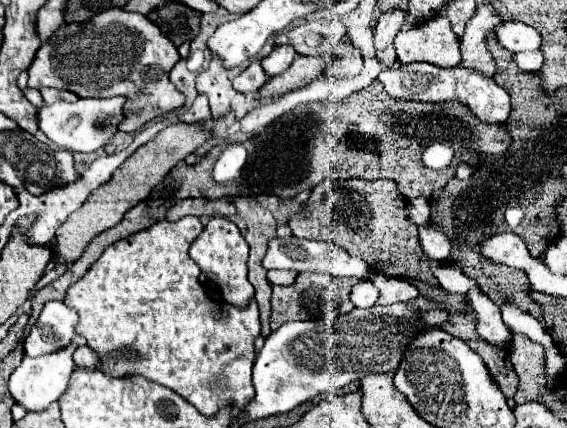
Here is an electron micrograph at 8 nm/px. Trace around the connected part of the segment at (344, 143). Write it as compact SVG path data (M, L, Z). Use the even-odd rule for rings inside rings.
M373 81L369 87L341 99L341 101L323 101L323 103L311 103L311 105L301 105L297 107L295 111L283 115L279 121L275 121L271 125L271 129L267 131L267 137L265 137L265 131L259 131L257 137L245 141L245 149L247 149L247 165L243 169L243 180L235 180L225 185L217 185L217 181L211 176L211 171L213 165L215 164L218 156L215 153L215 147L213 147L207 155L205 155L197 165L177 165L165 179L163 183L159 183L155 187L155 191L151 191L151 195L139 203L137 207L129 209L123 217L121 223L117 223L115 227L99 233L85 249L85 253L67 267L67 271L55 279L53 283L49 283L47 287L39 289L33 293L31 297L31 307L33 307L33 313L27 321L27 327L25 327L25 335L29 333L31 325L37 321L41 309L45 303L49 301L63 301L65 299L65 291L71 287L71 283L77 283L85 273L87 269L101 257L101 253L105 251L107 245L119 241L119 239L125 239L137 231L143 231L145 227L151 227L153 223L165 219L165 211L175 205L177 201L185 199L185 197L207 197L207 199L219 199L219 197L234 197L237 195L275 195L275 197L283 197L283 195L297 195L305 189L311 189L313 185L325 181L325 179L391 179L397 183L397 189L407 197L407 199L413 199L413 197L423 197L423 199L429 199L433 189L441 189L449 179L455 177L455 169L459 163L467 163L467 165L473 165L473 167L481 167L485 161L481 159L487 159L487 163L491 163L491 159L495 157L501 157L505 155L507 151L507 145L511 145L511 135L509 131L505 129L505 125L501 123L483 123L481 119L477 119L469 107L465 107L463 103L457 103L457 101L449 101L449 103L417 103L417 101L401 101L401 99L393 99L391 95L385 93L381 81ZM433 141L439 141L439 143L447 143L449 147L453 147L455 151L455 157L453 161L445 167L445 169L439 169L439 171L433 171L429 167L423 165L421 161L421 155L425 151L427 145L431 145ZM331 153L331 161L325 161L325 155Z

